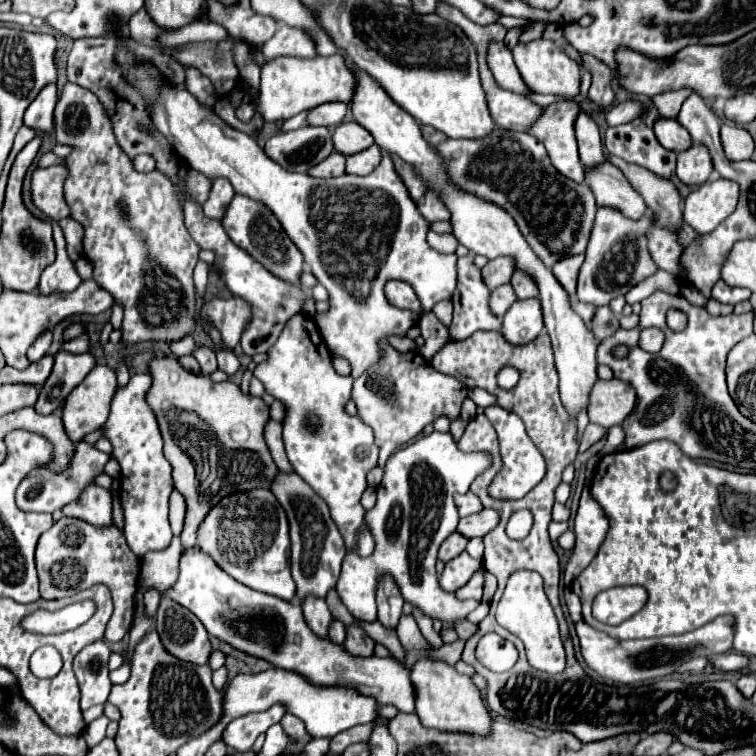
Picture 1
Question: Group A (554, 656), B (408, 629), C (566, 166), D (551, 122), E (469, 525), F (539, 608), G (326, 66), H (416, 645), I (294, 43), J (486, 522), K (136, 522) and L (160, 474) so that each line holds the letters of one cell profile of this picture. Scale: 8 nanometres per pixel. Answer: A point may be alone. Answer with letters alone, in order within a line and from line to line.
A F
B H
C D
E J
G
I
K L

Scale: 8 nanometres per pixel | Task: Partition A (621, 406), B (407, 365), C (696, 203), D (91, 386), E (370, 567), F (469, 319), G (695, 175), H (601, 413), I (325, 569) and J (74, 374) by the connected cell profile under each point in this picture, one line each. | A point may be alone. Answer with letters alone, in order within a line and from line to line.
A H
B
C
D
E
F
G
I
J

